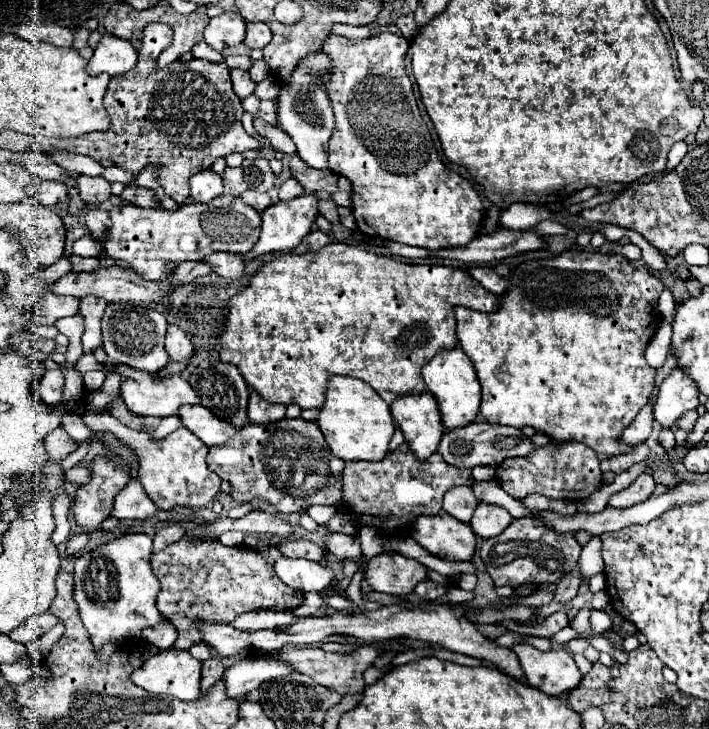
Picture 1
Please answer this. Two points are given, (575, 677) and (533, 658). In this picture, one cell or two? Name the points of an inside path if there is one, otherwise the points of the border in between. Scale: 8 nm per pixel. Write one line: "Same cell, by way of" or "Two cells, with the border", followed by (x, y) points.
Same cell, by way of (554, 671)

